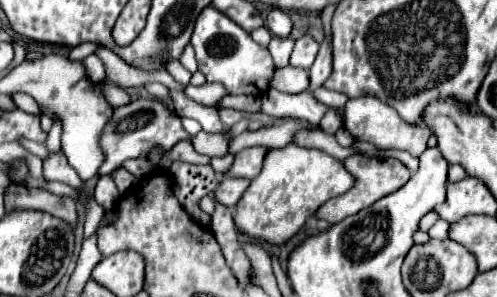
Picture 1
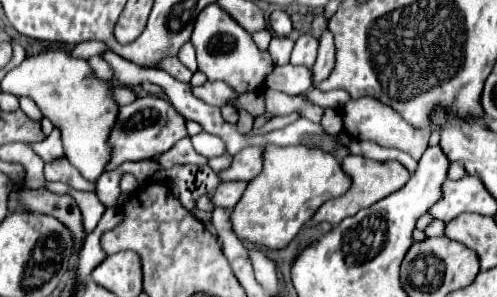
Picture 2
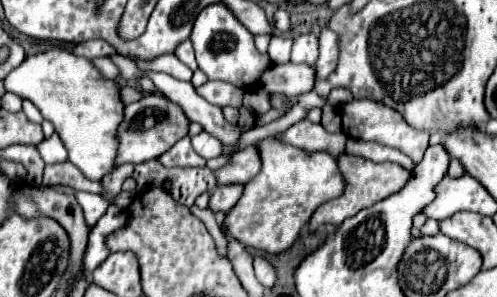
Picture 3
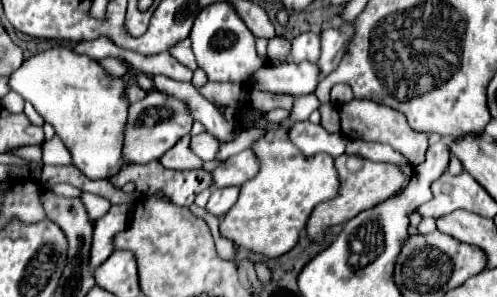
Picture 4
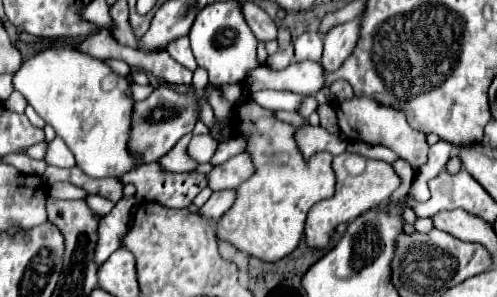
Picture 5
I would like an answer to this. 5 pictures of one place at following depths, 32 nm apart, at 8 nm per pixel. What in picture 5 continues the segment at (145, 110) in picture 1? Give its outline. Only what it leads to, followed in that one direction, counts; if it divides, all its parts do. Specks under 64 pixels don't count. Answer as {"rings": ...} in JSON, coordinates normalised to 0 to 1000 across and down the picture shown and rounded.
{"rings":[[[314,296],[294,337],[270,343],[258,512],[266,532],[298,552],[322,539],[370,451],[386,444],[394,418],[394,357],[386,330],[362,323],[338,296]]]}

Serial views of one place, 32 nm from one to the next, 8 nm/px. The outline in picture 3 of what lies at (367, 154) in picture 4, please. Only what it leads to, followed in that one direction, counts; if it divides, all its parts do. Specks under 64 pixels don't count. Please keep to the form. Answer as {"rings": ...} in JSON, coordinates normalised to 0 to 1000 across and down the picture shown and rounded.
{"rings":[[[700,465],[700,478],[696,478],[696,519],[728,525],[728,532],[740,532],[740,539],[753,539],[753,545],[797,545],[797,552],[813,559],[821,579],[829,579],[833,559],[837,559],[805,505],[793,505],[793,498],[781,498],[781,492],[765,492],[765,485],[753,485],[753,478],[712,471],[712,465]]]}

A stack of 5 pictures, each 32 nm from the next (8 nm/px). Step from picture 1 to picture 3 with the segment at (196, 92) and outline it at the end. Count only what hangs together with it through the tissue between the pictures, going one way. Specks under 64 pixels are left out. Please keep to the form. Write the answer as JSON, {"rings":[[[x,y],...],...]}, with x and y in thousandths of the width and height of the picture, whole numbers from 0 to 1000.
{"rings":[[[414,276],[410,290],[394,296],[394,310],[423,350],[435,357],[471,357],[483,364],[487,343],[487,316],[491,303],[479,303],[475,290],[459,283],[459,276]]]}

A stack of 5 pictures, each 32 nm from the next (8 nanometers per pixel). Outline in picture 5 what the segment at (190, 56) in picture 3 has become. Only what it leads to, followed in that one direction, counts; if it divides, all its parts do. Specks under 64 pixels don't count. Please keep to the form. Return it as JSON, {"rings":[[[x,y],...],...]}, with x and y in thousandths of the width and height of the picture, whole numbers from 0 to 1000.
{"rings":[[[358,128],[358,135],[350,135],[334,168],[338,168],[342,189],[346,189],[354,209],[362,209],[366,222],[374,222],[374,229],[382,229],[382,236],[394,236],[394,229],[398,229],[398,215],[394,215],[394,202],[390,202],[390,182],[386,182],[386,168],[382,168],[382,135],[378,135],[378,128]]]}

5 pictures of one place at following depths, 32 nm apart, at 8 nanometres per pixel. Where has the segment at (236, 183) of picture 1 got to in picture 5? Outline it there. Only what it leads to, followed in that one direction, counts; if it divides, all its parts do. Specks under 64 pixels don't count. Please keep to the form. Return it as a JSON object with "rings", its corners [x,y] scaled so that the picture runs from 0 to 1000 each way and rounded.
{"rings":[[[475,640],[427,646],[423,673],[402,700],[402,721],[439,741],[451,727],[451,714],[459,714],[459,700],[471,687],[471,673],[475,673]]]}

